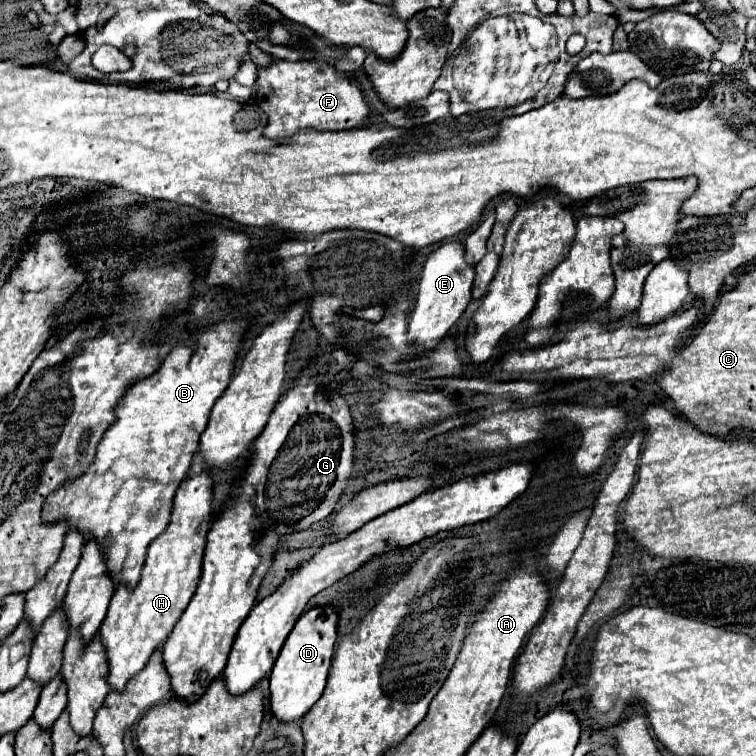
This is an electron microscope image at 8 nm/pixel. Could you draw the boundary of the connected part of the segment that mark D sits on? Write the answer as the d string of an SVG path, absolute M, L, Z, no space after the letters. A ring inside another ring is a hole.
M321 605L305 611L293 631L289 633L279 659L275 661L275 667L271 671L271 711L273 715L287 723L301 719L313 703L321 697L325 683L327 683L327 671L331 665L335 641L337 641L337 623L339 623L339 609L331 605Z

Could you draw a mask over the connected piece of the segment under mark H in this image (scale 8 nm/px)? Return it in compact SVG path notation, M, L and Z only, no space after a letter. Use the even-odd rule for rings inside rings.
M195 461L175 495L169 527L149 545L137 587L131 589L117 585L107 617L99 629L99 637L109 659L107 683L113 689L123 691L125 683L145 667L151 653L169 637L177 619L183 615L191 597L195 595L203 567L205 537L213 517L211 503L213 477L209 475L209 467L203 465L203 461Z

